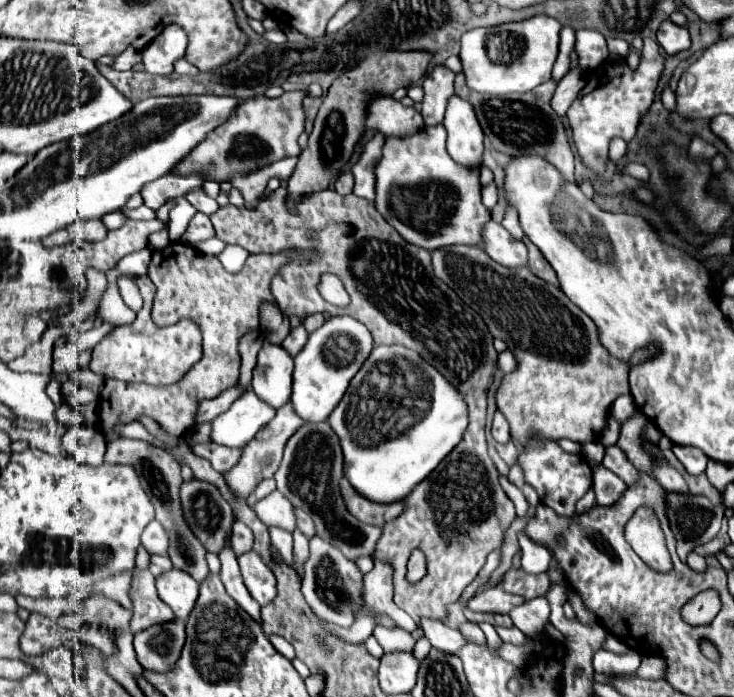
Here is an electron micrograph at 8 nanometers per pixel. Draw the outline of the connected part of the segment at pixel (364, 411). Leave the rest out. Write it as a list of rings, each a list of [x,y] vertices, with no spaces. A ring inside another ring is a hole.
[[[401,345],[373,349],[371,359],[367,359],[361,371],[355,375],[345,397],[333,409],[327,421],[341,439],[345,477],[357,493],[375,503],[393,503],[405,499],[415,485],[421,483],[437,467],[437,463],[451,453],[469,423],[463,395],[459,395],[459,391],[435,367],[431,367],[415,351]],[[379,367],[401,367],[401,373],[383,375]]]

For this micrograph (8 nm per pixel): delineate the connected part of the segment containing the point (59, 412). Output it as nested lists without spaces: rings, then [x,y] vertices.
[[[63,403],[56,410],[56,418],[66,427],[73,427],[73,425],[77,424],[78,415],[67,403]]]

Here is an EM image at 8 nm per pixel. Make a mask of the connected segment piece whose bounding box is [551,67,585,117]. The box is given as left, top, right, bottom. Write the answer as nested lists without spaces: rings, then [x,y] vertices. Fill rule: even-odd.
[[[577,67],[577,69],[571,69],[559,83],[557,83],[557,89],[555,89],[555,95],[551,97],[551,109],[555,113],[559,113],[561,117],[567,113],[569,105],[575,101],[579,89],[585,85],[583,83],[583,77],[581,77],[583,69]]]

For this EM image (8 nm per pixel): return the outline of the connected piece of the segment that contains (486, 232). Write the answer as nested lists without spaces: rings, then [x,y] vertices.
[[[489,221],[487,227],[483,227],[483,251],[503,267],[527,265],[525,245],[521,241],[515,241],[509,231],[495,221]]]

